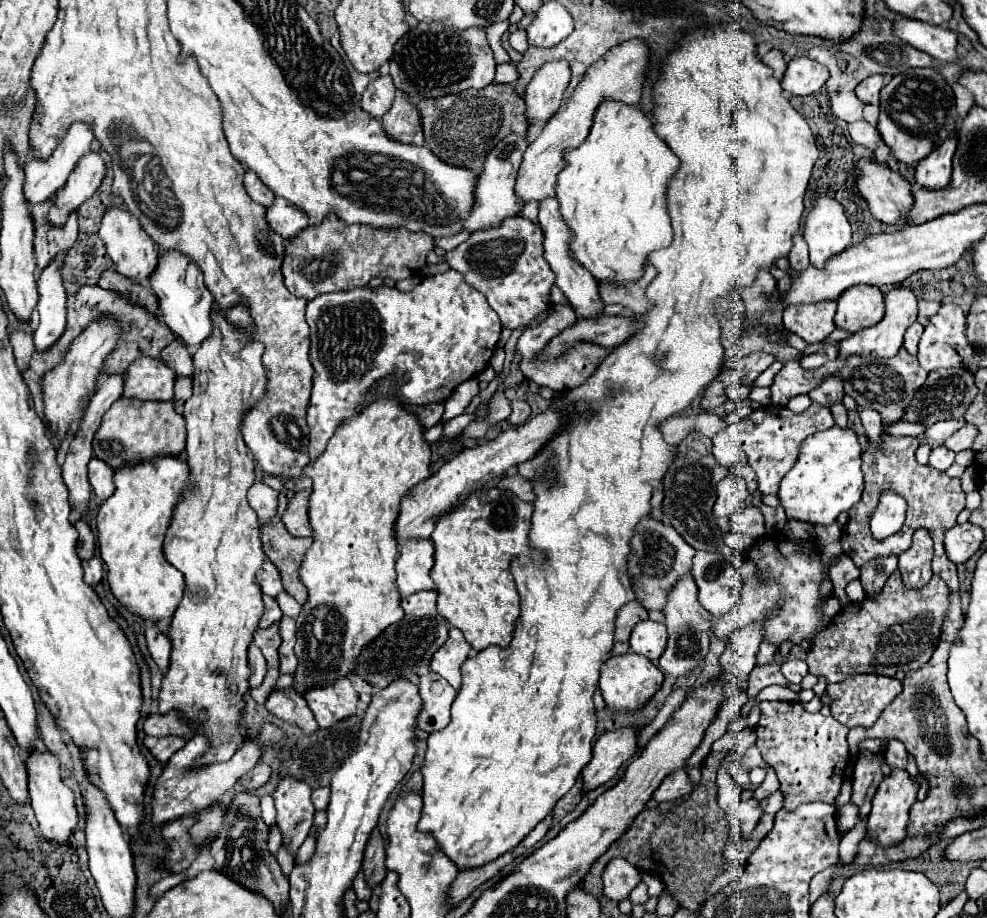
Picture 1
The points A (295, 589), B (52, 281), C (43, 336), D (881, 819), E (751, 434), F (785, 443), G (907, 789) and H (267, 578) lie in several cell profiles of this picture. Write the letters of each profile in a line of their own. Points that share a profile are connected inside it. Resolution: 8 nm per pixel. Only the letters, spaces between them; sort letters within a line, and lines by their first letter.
A
B C
D G
E F
H

